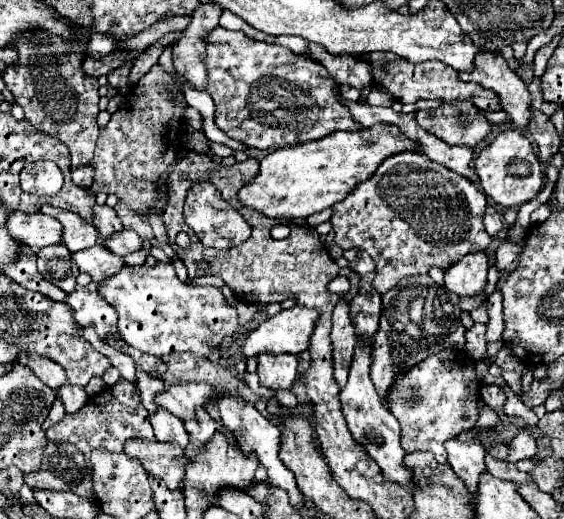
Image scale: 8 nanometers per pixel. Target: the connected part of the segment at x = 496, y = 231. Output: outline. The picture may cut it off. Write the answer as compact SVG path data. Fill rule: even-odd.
M489 204L487 218L483 218L483 224L485 224L487 234L491 234L493 238L497 238L501 234L501 230L503 230L503 216L501 216L501 212L495 206Z

